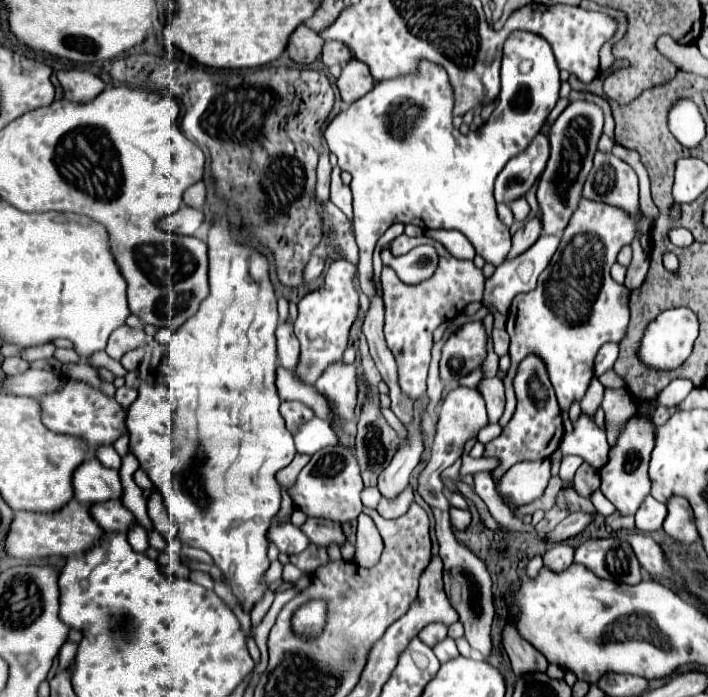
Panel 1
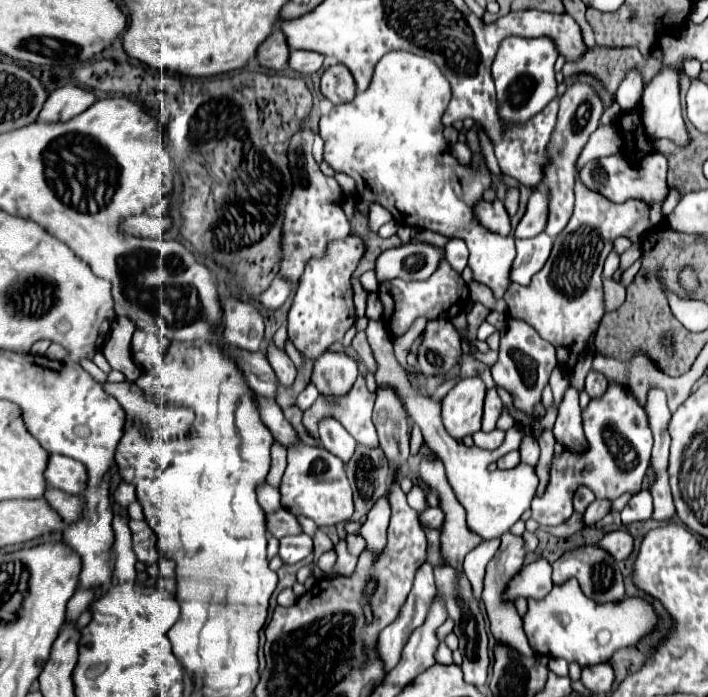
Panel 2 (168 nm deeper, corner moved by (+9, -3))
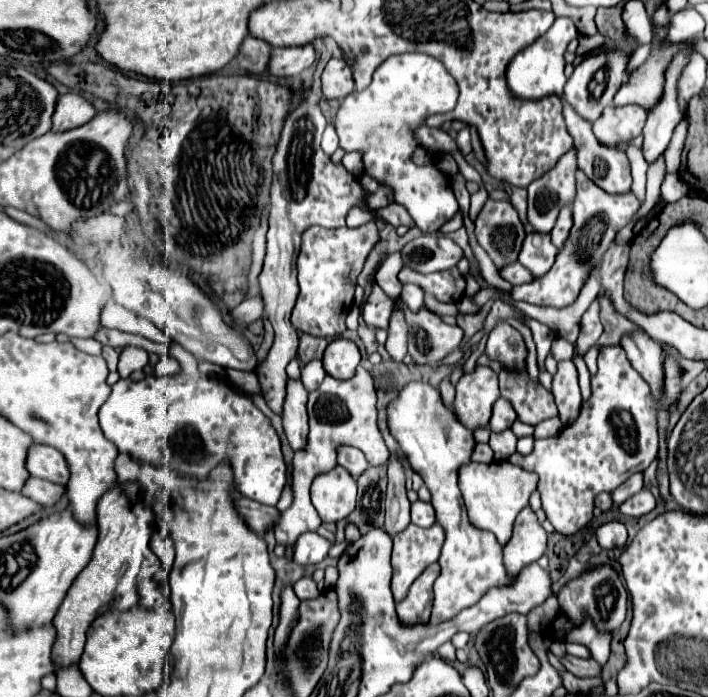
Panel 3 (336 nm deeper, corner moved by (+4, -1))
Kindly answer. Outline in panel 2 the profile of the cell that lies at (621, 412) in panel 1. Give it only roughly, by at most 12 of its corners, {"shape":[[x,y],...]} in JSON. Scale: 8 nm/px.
{"shape":[[591,369],[585,379],[589,397],[607,389],[607,379]]}

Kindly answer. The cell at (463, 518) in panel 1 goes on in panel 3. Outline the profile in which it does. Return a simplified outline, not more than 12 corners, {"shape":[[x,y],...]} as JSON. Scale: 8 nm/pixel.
{"shape":[[412,503],[412,523],[430,527],[436,523],[432,503]]}

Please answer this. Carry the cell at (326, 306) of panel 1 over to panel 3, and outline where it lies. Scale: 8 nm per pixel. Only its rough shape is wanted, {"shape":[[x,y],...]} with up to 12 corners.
{"shape":[[376,223],[310,227],[292,325],[340,337]]}

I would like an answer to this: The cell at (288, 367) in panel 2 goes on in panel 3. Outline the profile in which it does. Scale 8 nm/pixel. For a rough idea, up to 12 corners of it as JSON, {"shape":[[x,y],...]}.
{"shape":[[288,379],[282,409],[284,433],[294,451],[308,435],[300,379]]}

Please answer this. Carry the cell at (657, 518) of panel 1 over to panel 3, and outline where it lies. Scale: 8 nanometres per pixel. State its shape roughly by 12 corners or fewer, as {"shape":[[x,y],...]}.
{"shape":[[648,489],[620,505],[620,513],[642,517],[656,507],[656,499]]}

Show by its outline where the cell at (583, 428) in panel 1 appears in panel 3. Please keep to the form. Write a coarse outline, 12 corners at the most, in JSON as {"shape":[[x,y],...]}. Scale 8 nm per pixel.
{"shape":[[560,361],[552,393],[560,421],[578,419],[582,395],[572,361]]}

